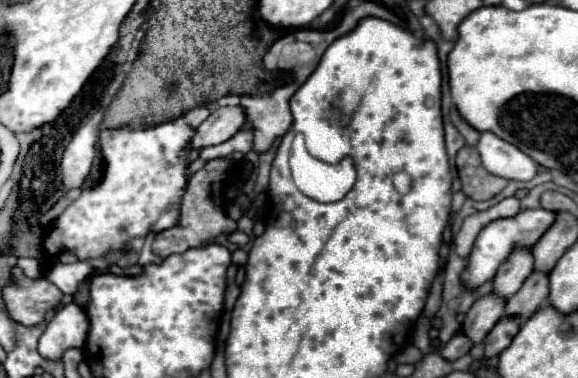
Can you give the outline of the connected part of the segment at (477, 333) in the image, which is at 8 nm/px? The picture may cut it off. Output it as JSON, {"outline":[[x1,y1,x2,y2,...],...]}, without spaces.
{"outline":[[486,295,478,299,472,309,466,315,464,321,464,333,472,341,472,345,478,345,484,341,484,337,490,333,490,329,502,319,504,315,504,299,492,295]]}

